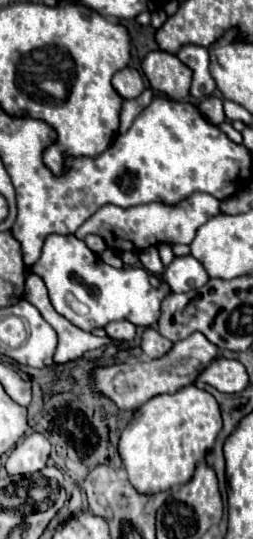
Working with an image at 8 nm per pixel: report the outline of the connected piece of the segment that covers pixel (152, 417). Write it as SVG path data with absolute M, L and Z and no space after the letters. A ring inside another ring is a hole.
M187 385L171 395L155 395L133 415L119 439L119 455L129 481L139 493L159 493L175 485L185 485L193 477L195 465L211 451L219 431L219 403L205 389Z

